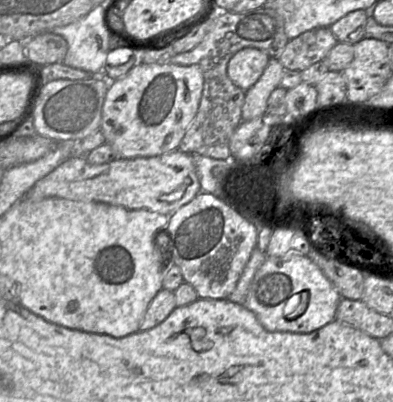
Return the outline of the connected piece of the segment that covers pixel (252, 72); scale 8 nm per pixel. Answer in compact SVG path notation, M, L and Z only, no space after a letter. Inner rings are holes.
M243 48L228 61L227 75L235 86L246 91L258 81L270 58L259 49Z

